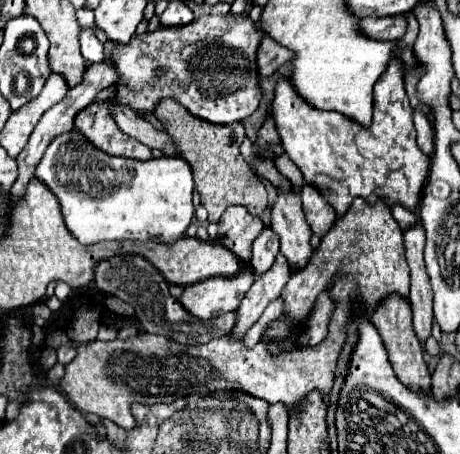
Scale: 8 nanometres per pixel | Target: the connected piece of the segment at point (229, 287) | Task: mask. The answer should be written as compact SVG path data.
M242 269L232 279L210 277L206 281L188 285L178 297L178 301L190 315L206 321L234 311L252 283L254 283L252 273L248 273L248 269Z

